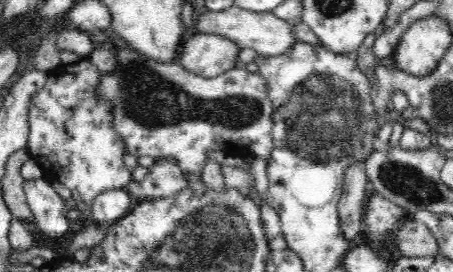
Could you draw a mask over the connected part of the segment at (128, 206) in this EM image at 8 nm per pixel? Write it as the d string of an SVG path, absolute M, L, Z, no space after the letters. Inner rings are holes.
M115 188L95 198L91 220L107 228L123 218L134 207L132 195L124 189Z

